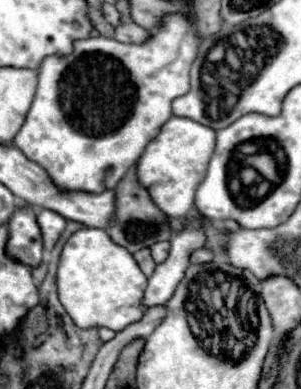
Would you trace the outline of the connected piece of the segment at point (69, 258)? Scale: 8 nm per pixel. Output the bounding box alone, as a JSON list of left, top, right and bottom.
[57,227,149,331]

